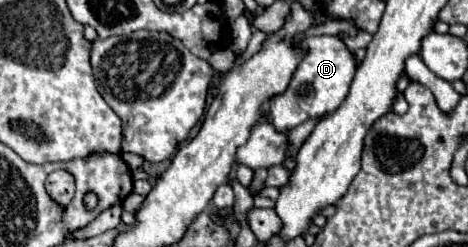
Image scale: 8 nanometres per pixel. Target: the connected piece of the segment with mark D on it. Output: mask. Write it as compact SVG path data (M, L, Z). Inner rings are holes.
M333 35L303 37L295 41L293 47L303 51L303 59L297 65L289 87L283 93L273 95L269 99L271 123L275 125L277 131L283 131L283 133L301 125L307 119L321 117L321 115L335 111L347 97L351 79L357 69L353 53L345 47L345 43L339 37L333 37Z

